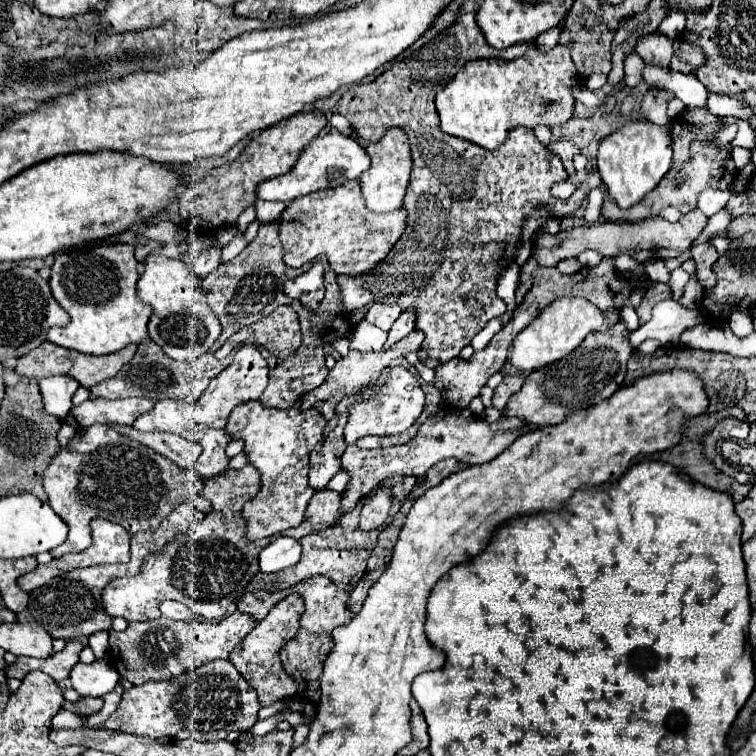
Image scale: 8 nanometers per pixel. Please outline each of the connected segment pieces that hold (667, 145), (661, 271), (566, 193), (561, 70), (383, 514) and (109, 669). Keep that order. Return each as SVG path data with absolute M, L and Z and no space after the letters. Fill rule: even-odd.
M634 121L622 125L618 131L600 141L598 147L598 173L606 185L608 195L620 209L630 209L640 203L666 175L672 161L670 133L658 125Z
M650 259L650 261L646 261L646 263L644 263L644 271L646 271L646 275L648 275L652 281L656 281L656 283L668 283L668 279L670 279L670 273L666 271L666 267L662 265L660 259Z
M562 181L562 183L554 183L554 189L552 189L552 195L558 197L558 199L568 199L574 191L574 185L570 181Z
M556 45L550 49L544 57L530 61L526 57L504 61L504 59L476 59L466 63L458 75L436 95L436 111L440 115L440 129L450 135L458 135L466 141L472 141L488 151L498 149L504 141L510 129L522 125L522 127L556 127L566 125L566 121L574 115L574 97L570 93L570 87L578 83L578 71L570 59L570 53L566 47ZM550 101L554 101L558 107L546 107Z
M388 485L380 487L376 493L370 493L370 495L362 497L360 503L362 503L360 529L362 531L380 529L390 517L392 489Z
M96 659L90 665L78 663L70 671L70 681L72 687L82 695L82 697L104 697L106 693L114 691L118 685L118 671L108 659Z

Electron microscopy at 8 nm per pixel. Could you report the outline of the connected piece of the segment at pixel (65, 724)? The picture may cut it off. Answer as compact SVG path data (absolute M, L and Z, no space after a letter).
M66 709L58 711L58 715L52 719L52 729L78 729L82 727L82 719Z

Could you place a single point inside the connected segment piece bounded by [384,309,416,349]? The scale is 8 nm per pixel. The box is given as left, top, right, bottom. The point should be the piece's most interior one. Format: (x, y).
(405, 324)

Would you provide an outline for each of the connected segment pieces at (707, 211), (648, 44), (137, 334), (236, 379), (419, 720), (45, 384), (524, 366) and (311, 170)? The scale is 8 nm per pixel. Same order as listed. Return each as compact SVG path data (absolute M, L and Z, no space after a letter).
M706 189L706 191L702 191L700 197L698 197L698 209L700 209L706 217L712 217L712 215L716 215L720 209L724 209L728 197L730 197L730 191Z
M658 31L642 35L636 41L636 53L644 59L644 63L670 65L670 57L674 53L674 39L668 39Z
M84 243L56 253L50 289L60 307L70 315L70 323L66 327L52 327L48 341L88 355L108 355L130 343L144 341L152 307L138 299L138 277L134 247L126 243Z
M234 357L232 365L226 367L222 373L218 373L210 385L206 387L206 391L200 395L200 399L194 403L194 411L192 411L192 419L196 423L204 423L204 425L224 425L226 419L230 417L230 411L234 411L234 407L260 399L262 391L268 385L268 365L264 359L260 357Z
M412 701L410 707L412 707L412 741L406 747L402 747L398 751L398 755L416 755L420 749L426 749L428 741L430 741L430 737L428 737L428 725L424 721L422 709L418 707L416 701Z
M56 375L56 377L42 377L38 385L44 397L44 409L50 415L56 415L58 419L64 421L70 415L72 395L80 387L80 383L68 375Z
M564 297L552 301L546 309L540 311L540 315L516 335L512 343L512 365L518 367L520 371L534 371L540 367L546 367L568 353L572 353L588 333L598 331L602 325L604 317L602 311L592 305L588 299L582 297Z
M338 131L334 133L326 133L326 135L318 135L314 137L304 149L302 155L298 157L298 163L290 169L288 175L284 175L282 185L286 183L286 189L294 189L298 193L286 193L286 195L262 195L264 201L284 201L290 203L302 195L308 195L312 191L318 189L326 189L326 187L338 187L350 179L358 179L366 169L370 167L370 159L364 151L364 147L360 147L352 137L346 137Z

